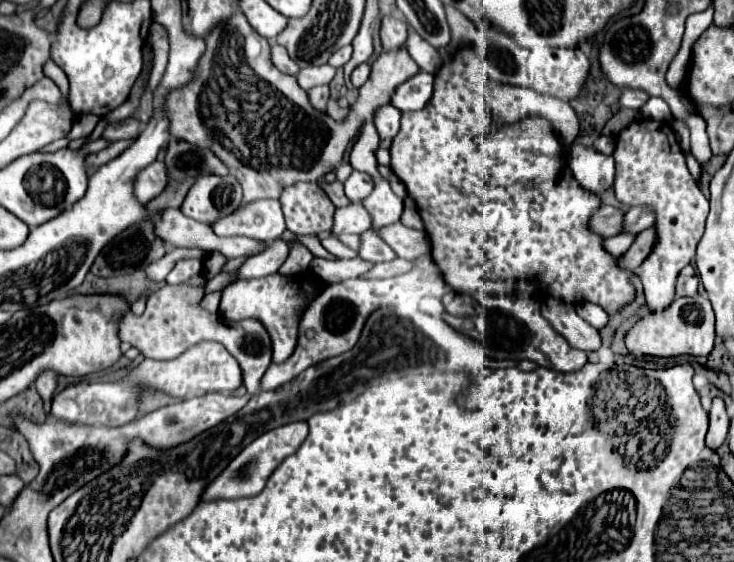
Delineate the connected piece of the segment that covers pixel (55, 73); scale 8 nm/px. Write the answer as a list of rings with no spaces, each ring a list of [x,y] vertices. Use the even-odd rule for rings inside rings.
[[[49,60],[45,64],[45,68],[43,68],[43,72],[47,78],[51,78],[55,84],[59,88],[61,88],[61,92],[63,92],[63,96],[65,99],[68,99],[69,93],[69,81],[67,76],[65,76],[65,72],[53,62],[53,60]]]

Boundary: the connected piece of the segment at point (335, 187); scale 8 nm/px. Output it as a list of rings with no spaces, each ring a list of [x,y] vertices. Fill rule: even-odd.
[[[321,182],[319,186],[325,190],[325,194],[329,196],[329,200],[333,202],[335,208],[341,208],[341,206],[347,206],[347,204],[349,204],[349,198],[345,196],[341,182],[333,182],[333,184],[323,184],[323,182]]]

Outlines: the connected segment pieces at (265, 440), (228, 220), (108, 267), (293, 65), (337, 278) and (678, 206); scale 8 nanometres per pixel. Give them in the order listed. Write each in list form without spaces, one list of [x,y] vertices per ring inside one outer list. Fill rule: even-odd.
[[[291,422],[291,424],[279,426],[279,428],[273,428],[273,430],[265,432],[265,434],[261,434],[247,448],[243,448],[237,458],[231,460],[231,464],[221,472],[221,476],[217,476],[213,480],[213,484],[209,484],[209,488],[203,494],[203,500],[243,498],[243,496],[259,494],[265,488],[265,482],[271,476],[271,472],[283,462],[285,456],[291,456],[301,446],[307,432],[309,432],[307,422]]]
[[[277,200],[251,202],[213,224],[213,232],[217,236],[247,236],[263,242],[281,238],[285,230],[285,218]]]
[[[145,218],[133,226],[129,226],[127,230],[123,230],[121,234],[117,234],[97,256],[97,260],[91,266],[91,272],[95,276],[119,276],[119,274],[133,274],[135,270],[145,270],[149,264],[153,264],[155,260],[159,260],[161,256],[165,256],[165,242],[161,238],[157,238],[155,234],[155,224]]]
[[[271,42],[271,52],[273,52],[273,64],[283,72],[283,74],[291,74],[297,76],[299,74],[299,66],[297,62],[293,62],[287,54],[287,50],[275,42]]]
[[[313,258],[309,270],[313,270],[315,276],[323,278],[325,284],[337,284],[349,278],[359,278],[371,270],[371,262],[365,262],[361,258],[353,260],[325,260],[325,258]]]
[[[637,120],[615,138],[615,198],[633,208],[649,206],[655,212],[655,246],[637,268],[643,282],[649,310],[663,310],[675,298],[677,274],[691,264],[699,238],[703,236],[709,200],[699,190],[685,166],[685,154],[677,148],[677,138],[667,122]]]

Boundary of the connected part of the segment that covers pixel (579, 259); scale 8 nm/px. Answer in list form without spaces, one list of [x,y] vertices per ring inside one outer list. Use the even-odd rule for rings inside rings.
[[[461,48],[445,66],[441,66],[441,72],[435,74],[433,98],[423,110],[403,114],[401,130],[391,144],[391,170],[401,178],[409,196],[415,198],[413,184],[425,186],[417,196],[417,210],[431,238],[433,262],[455,292],[459,292],[459,268],[465,268],[467,264],[475,268],[479,266],[483,280],[537,276],[545,294],[565,302],[587,300],[599,304],[607,314],[613,314],[633,300],[635,292],[629,284],[633,272],[619,270],[615,266],[615,258],[603,250],[603,238],[587,228],[589,216],[601,204],[599,196],[581,190],[571,176],[561,176],[565,168],[565,162],[559,156],[561,144],[545,118],[529,116],[515,124],[497,126],[487,116],[485,106],[479,102],[479,92],[475,94],[473,84],[467,82],[467,78],[465,86],[461,80],[461,68],[467,68],[463,64],[467,54],[467,48]],[[475,138],[483,138],[479,148],[473,146]]]

